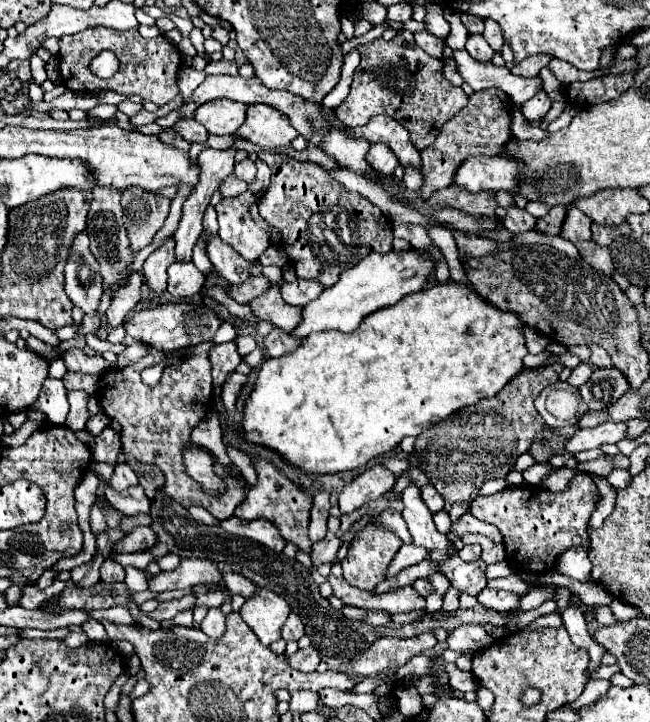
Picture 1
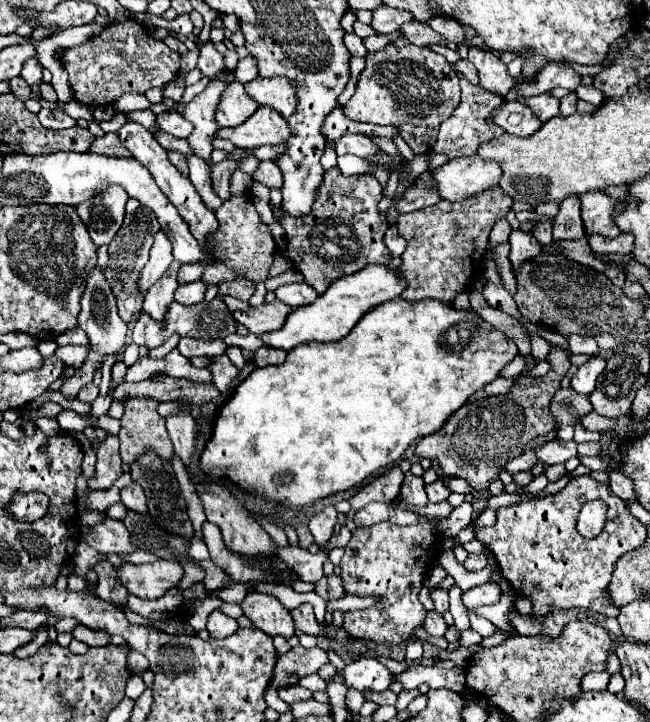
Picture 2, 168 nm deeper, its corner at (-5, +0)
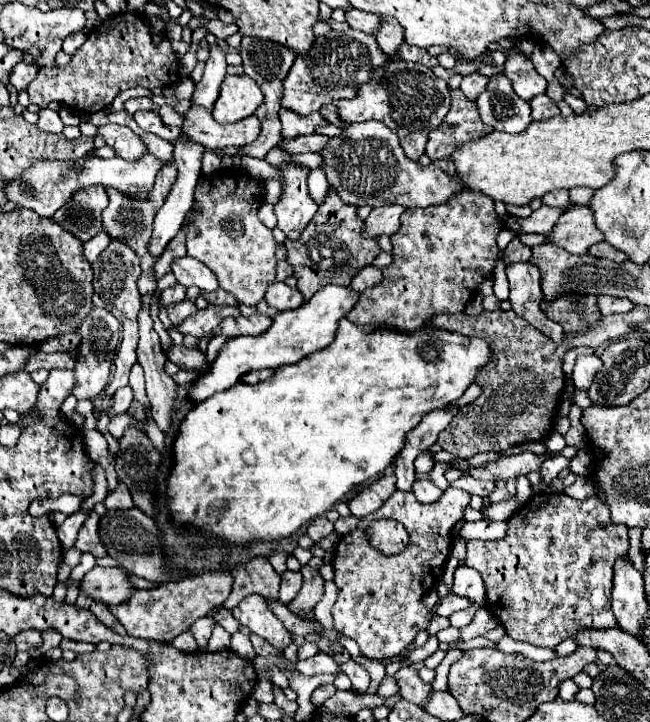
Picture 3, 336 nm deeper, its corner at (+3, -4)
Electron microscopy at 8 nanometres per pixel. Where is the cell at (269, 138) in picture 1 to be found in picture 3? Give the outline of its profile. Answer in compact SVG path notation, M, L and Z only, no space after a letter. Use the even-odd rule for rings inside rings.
M191 106L183 114L181 132L207 150L227 146L241 148L251 144L259 136L259 118L249 116L233 124L219 124L203 106Z

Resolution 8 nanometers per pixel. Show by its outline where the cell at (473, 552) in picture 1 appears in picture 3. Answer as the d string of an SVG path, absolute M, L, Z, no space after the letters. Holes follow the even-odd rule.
M461 564L455 570L451 594L469 598L471 602L475 602L479 606L485 606L485 586L483 586L483 580L479 578L477 570L473 570L473 568L465 566L465 564Z

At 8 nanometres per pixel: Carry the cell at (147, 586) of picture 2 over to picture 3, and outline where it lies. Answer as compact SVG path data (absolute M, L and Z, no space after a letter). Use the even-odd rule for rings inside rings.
M95 566L93 570L89 570L79 584L79 590L93 598L95 602L103 602L103 604L115 604L115 602L123 602L123 598L127 598L127 594L131 594L131 590L135 590L127 578L125 570L117 568L101 568Z

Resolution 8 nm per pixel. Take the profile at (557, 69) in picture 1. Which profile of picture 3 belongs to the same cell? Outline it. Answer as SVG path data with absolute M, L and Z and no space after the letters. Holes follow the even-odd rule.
M511 54L505 62L503 74L511 78L515 94L523 100L531 100L537 94L545 94L547 80L533 68L531 60L523 54Z

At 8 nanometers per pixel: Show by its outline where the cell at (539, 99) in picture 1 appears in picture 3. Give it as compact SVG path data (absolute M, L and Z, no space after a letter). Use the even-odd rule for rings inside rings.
M547 94L531 98L529 104L533 108L533 120L545 120L545 118L553 118L553 116L559 114L557 104Z

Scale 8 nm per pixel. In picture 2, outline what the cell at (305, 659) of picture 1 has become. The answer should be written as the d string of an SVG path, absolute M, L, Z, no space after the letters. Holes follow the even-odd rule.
M291 648L283 654L275 666L271 686L280 689L297 684L301 678L315 674L321 666L329 662L327 652L323 648Z

